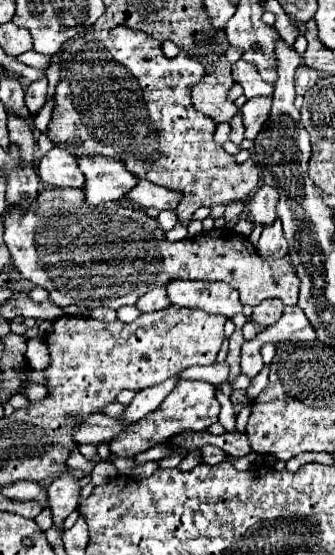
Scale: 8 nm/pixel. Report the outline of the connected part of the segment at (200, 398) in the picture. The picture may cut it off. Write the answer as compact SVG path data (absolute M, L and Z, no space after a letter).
M180 380L178 386L166 396L166 400L146 418L122 430L110 440L110 452L120 458L132 458L138 452L146 452L158 444L170 444L170 440L186 430L206 430L220 416L220 402L216 400L216 388L208 382L194 382L194 380Z

